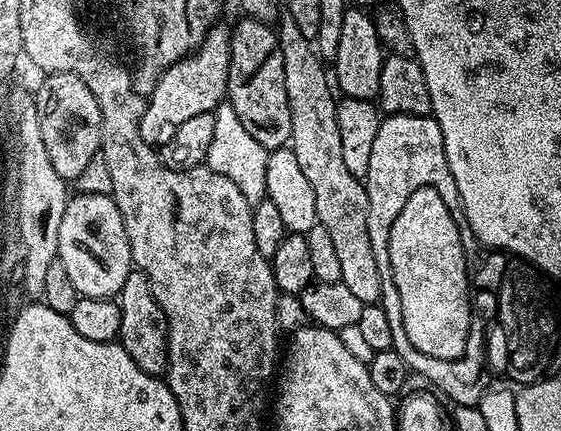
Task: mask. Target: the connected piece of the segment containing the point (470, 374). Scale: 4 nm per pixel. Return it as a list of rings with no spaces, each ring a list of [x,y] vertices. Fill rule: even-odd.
[[[385,115],[379,125],[379,133],[375,133],[375,145],[371,149],[371,165],[367,165],[364,177],[369,202],[369,232],[371,233],[371,249],[375,249],[375,261],[379,261],[379,277],[381,278],[380,304],[387,313],[387,321],[391,321],[391,337],[393,350],[403,357],[410,372],[427,377],[444,394],[445,398],[462,407],[474,406],[487,389],[487,382],[481,376],[481,366],[487,361],[486,356],[465,355],[461,363],[441,363],[425,359],[409,347],[408,339],[401,332],[401,311],[398,306],[397,291],[390,283],[389,260],[385,252],[385,236],[390,220],[397,214],[401,204],[409,195],[421,186],[433,187],[443,197],[447,206],[460,208],[461,198],[455,189],[455,177],[451,177],[451,169],[447,165],[447,153],[443,149],[443,133],[436,119],[429,115]]]

